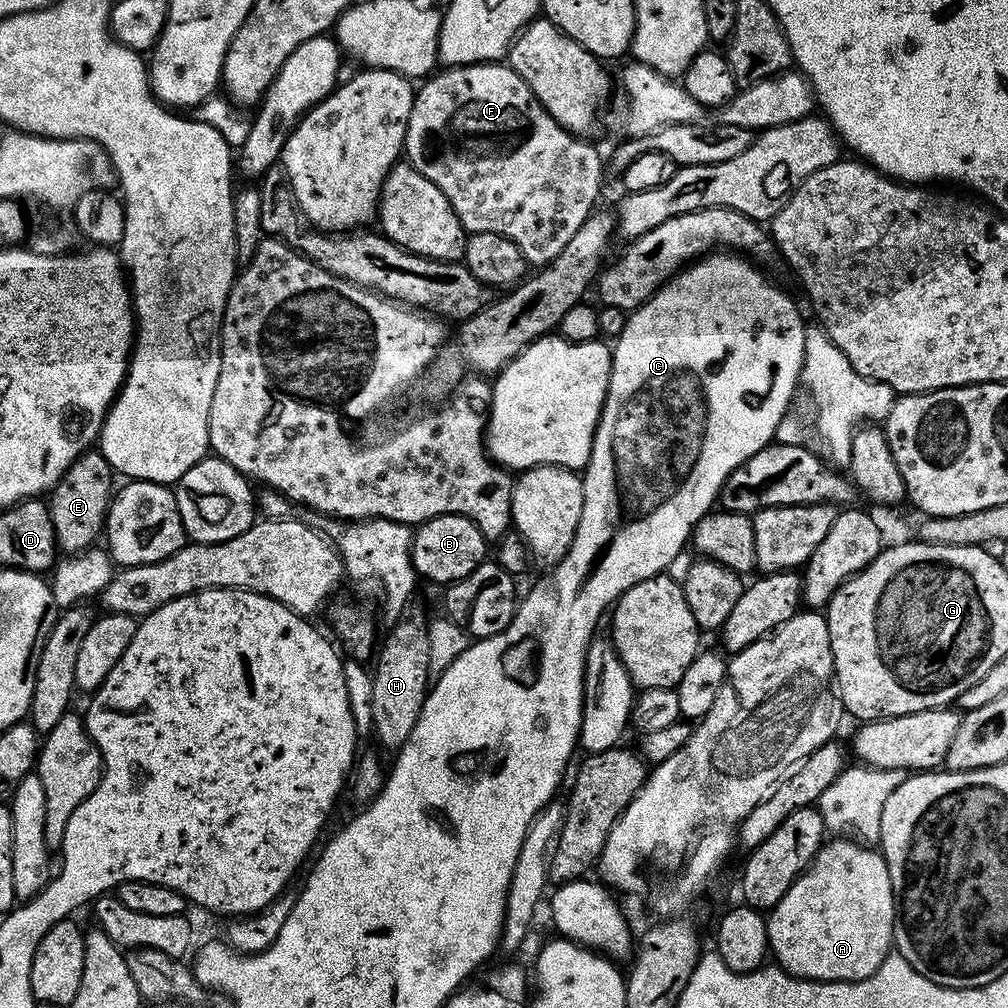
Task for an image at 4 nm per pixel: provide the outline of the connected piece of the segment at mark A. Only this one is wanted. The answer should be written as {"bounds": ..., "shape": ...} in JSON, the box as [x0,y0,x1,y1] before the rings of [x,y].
{"bounds":[766,838,898,980],"shape":[[[844,838],[829,839],[821,847],[820,851],[816,853],[815,860],[793,882],[790,890],[786,890],[786,894],[782,894],[782,902],[778,902],[773,906],[766,916],[768,946],[771,955],[773,957],[776,955],[775,963],[784,971],[789,972],[791,976],[799,976],[802,980],[865,980],[867,976],[874,974],[874,970],[878,970],[878,966],[882,966],[882,962],[894,948],[894,933],[898,923],[898,900],[892,894],[892,879],[888,873],[888,868],[884,866],[884,857],[879,851],[873,850],[863,843],[855,842],[856,844],[851,844],[848,840],[840,839]]]}

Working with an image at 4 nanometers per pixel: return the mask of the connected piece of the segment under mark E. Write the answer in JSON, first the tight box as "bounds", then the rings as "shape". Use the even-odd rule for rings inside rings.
{"bounds":[50,450,114,554],"shape":[[[89,450],[80,455],[56,483],[50,493],[50,511],[56,546],[61,553],[77,554],[97,543],[96,535],[105,531],[108,506],[114,495],[112,479],[114,473],[104,455],[98,450]]]}

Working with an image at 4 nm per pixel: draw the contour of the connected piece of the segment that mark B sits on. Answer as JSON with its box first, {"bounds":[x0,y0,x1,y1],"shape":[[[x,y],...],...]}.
{"bounds":[412,514,490,586],"shape":[[[442,514],[424,521],[412,533],[412,565],[417,577],[433,580],[439,586],[447,586],[466,578],[479,564],[485,563],[490,552],[489,541],[484,539],[469,516]]]}

